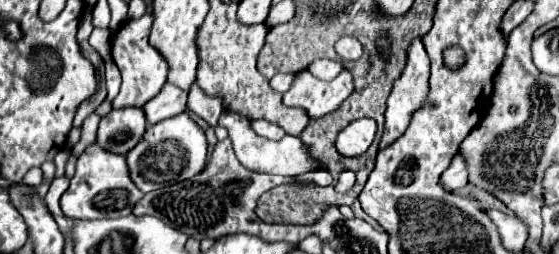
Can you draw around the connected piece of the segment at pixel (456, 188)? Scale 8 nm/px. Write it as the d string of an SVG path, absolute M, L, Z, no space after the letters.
M456 156L442 176L442 184L446 184L446 188L450 188L452 192L460 192L468 184L468 168L464 162L466 160L462 156Z

